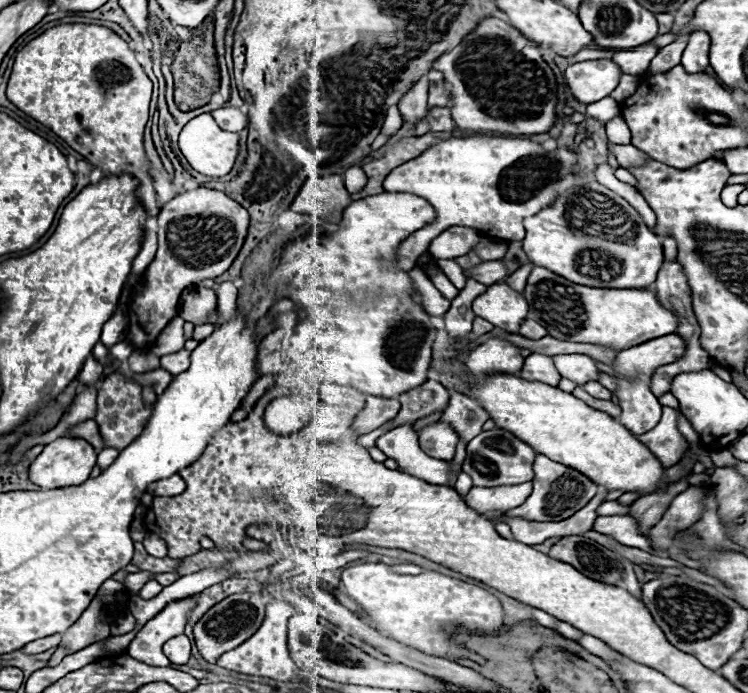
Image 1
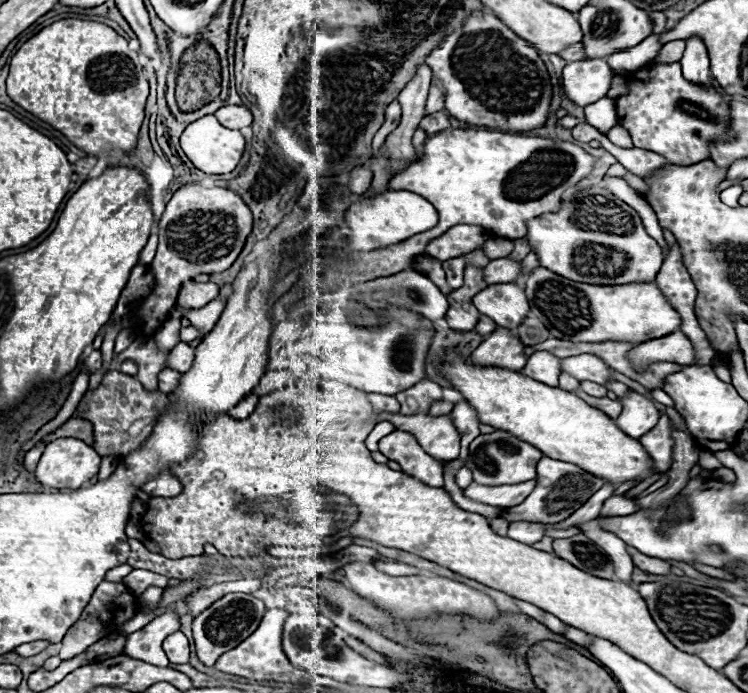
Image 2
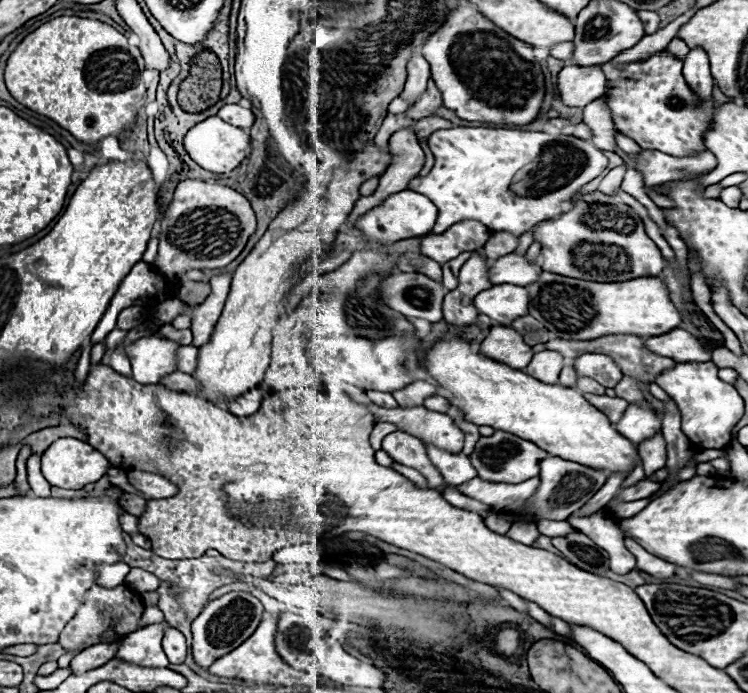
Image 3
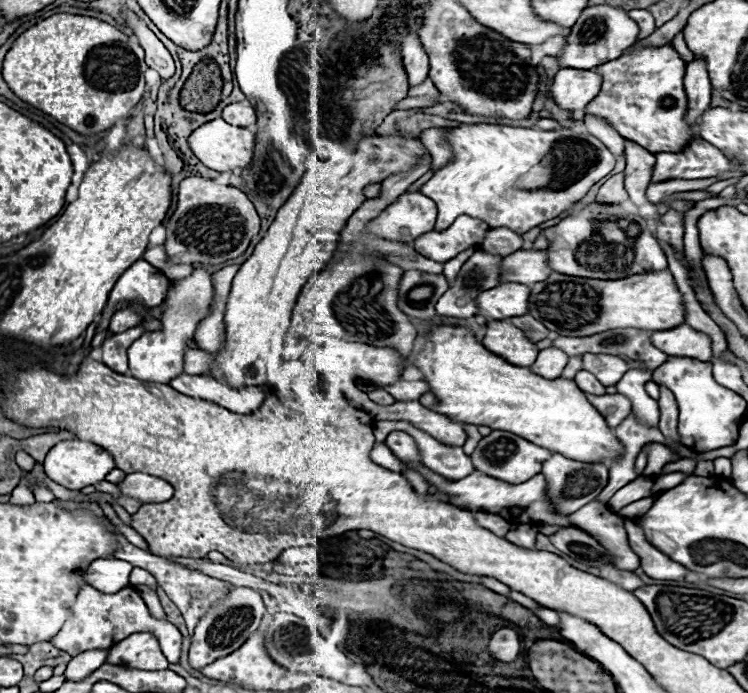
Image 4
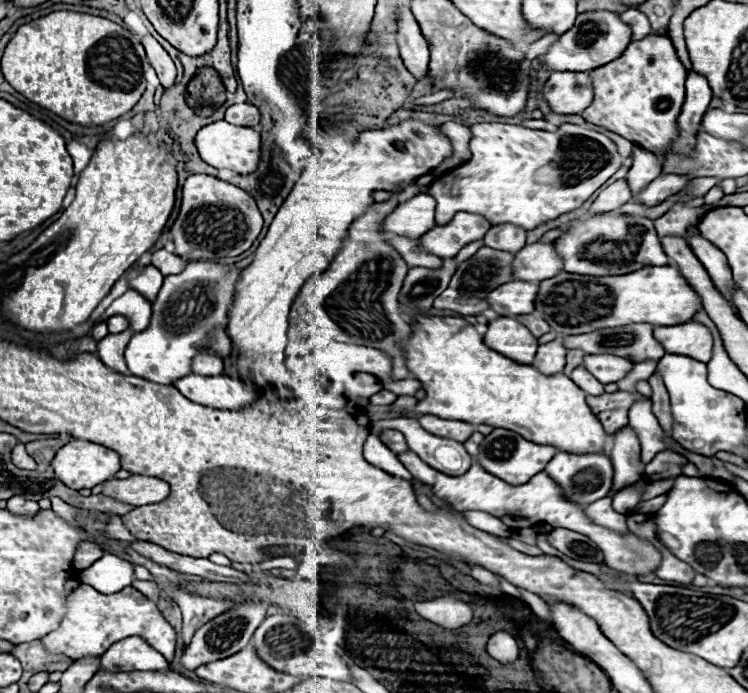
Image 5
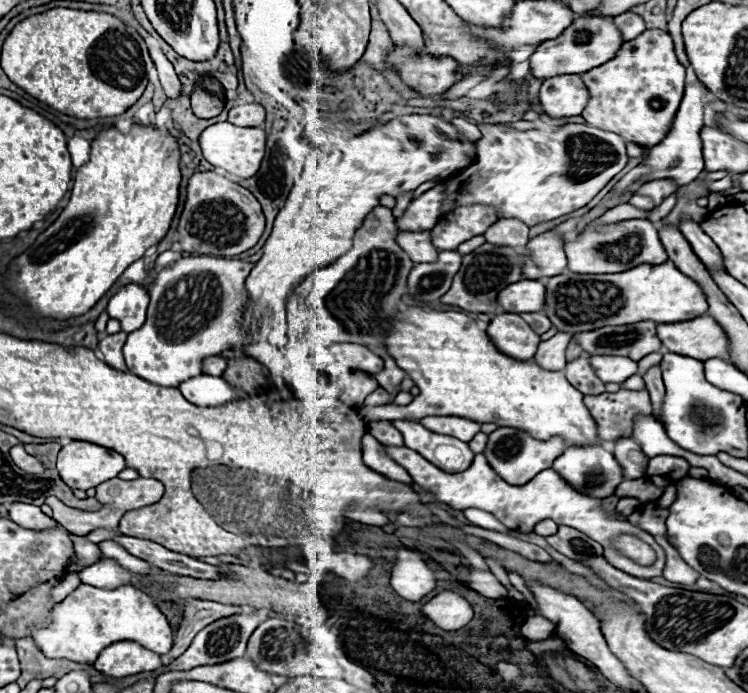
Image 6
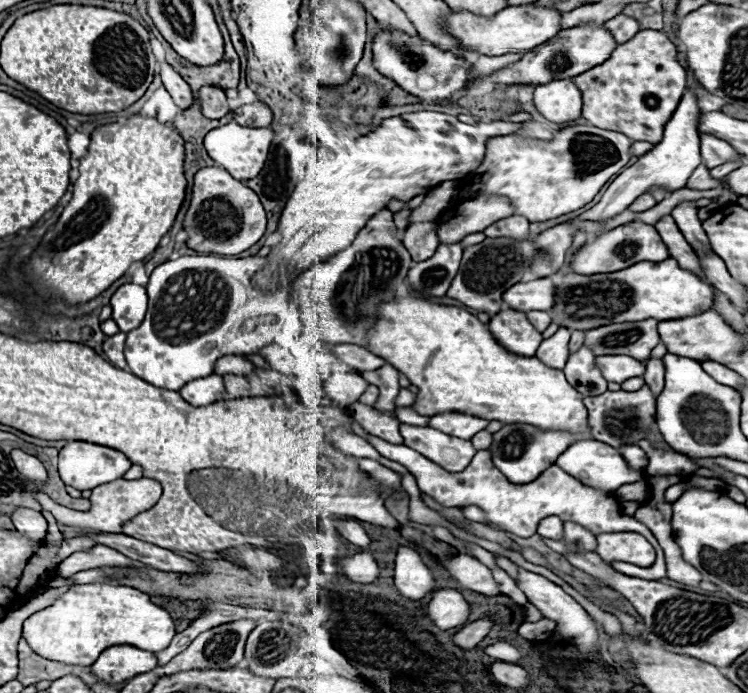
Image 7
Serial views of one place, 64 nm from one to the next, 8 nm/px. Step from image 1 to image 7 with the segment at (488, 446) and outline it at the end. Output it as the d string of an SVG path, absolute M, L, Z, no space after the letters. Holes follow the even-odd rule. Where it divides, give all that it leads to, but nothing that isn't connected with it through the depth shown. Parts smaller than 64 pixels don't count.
M506 424L502 426L502 430L492 434L492 446L488 450L492 452L492 462L496 464L496 468L512 484L528 484L538 478L540 472L550 468L556 458L574 442L576 440L570 432L540 432L528 424Z

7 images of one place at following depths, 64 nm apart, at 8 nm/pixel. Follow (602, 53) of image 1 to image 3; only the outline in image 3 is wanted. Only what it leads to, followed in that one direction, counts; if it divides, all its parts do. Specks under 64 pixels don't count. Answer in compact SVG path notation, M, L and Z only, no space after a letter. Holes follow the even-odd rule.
M572 41L561 42L556 44L549 51L549 55L557 59L567 61L571 59L574 52L574 43Z

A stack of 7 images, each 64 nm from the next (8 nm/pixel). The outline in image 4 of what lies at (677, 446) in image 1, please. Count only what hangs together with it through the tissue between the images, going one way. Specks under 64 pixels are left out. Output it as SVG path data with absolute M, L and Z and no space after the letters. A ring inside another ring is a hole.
M650 442L642 450L648 454L648 464L644 468L644 476L656 478L662 472L662 468L668 462L672 462L672 452L664 444L660 444L660 442Z

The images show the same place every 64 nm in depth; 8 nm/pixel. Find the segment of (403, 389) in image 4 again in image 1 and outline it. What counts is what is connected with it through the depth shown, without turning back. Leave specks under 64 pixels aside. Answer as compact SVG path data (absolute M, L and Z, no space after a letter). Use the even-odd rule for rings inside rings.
M426 380L422 386L402 394L398 398L402 402L402 410L394 418L394 428L402 424L414 424L416 420L440 412L448 406L448 390L434 380Z

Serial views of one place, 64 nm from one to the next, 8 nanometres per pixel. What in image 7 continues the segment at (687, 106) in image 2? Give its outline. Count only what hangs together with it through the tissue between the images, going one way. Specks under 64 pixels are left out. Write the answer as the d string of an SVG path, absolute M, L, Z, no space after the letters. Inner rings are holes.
M640 30L632 40L616 46L612 56L602 62L600 66L580 74L574 78L576 86L580 88L584 96L584 108L582 118L586 118L592 126L620 132L634 142L650 142L658 144L664 132L664 126L668 118L674 114L682 92L686 88L686 70L680 66L676 58L676 46L670 42L670 38L660 30Z

